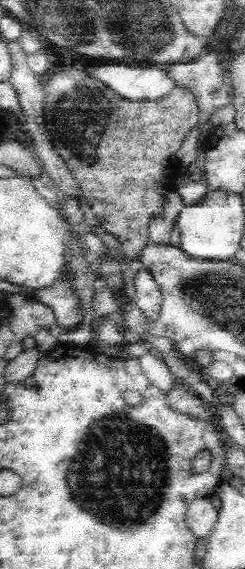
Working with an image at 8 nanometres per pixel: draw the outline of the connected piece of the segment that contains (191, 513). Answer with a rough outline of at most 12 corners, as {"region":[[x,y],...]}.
{"region":[[211,496],[189,504],[185,524],[197,538],[209,538],[219,512]]}

